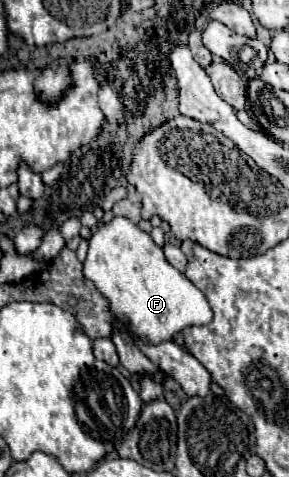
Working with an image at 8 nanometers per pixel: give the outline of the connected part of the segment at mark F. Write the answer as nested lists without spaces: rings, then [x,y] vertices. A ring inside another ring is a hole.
[[[115,216],[111,222],[97,226],[97,232],[89,238],[83,274],[111,302],[113,312],[125,320],[129,330],[141,336],[141,340],[159,344],[161,340],[171,340],[187,326],[209,324],[213,318],[203,292],[187,280],[187,276],[175,270],[153,238],[129,218]]]

